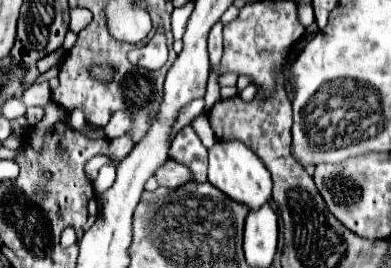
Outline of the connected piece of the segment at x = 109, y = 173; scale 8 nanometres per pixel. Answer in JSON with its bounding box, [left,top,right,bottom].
[93,167,115,193]

